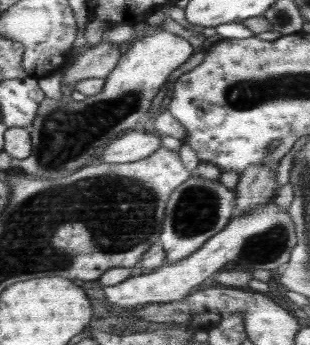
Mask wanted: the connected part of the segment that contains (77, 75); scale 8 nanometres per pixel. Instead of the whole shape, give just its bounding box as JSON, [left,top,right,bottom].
[60,39,121,90]

